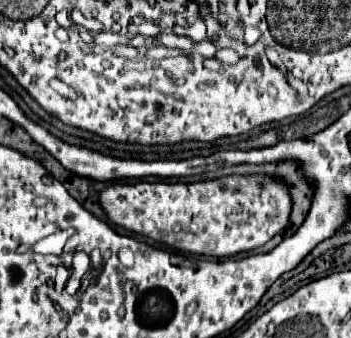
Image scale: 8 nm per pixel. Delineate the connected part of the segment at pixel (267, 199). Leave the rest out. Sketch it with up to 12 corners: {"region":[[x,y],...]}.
{"region":[[285,181],[119,183],[111,223],[167,247],[231,257],[291,211]]}

